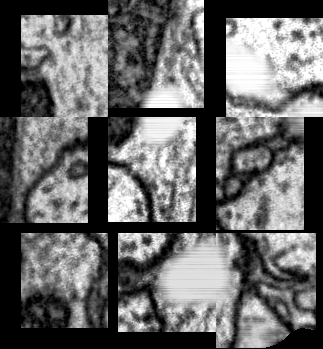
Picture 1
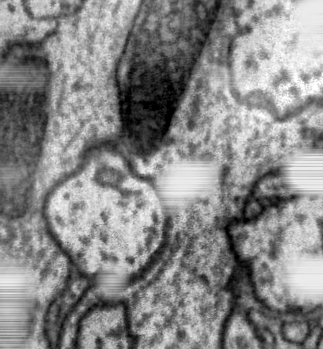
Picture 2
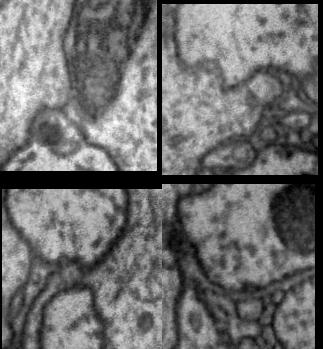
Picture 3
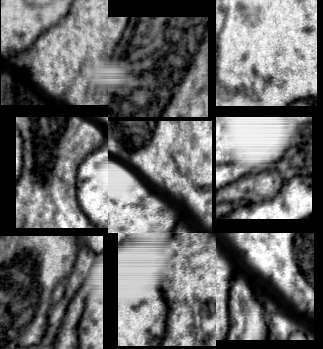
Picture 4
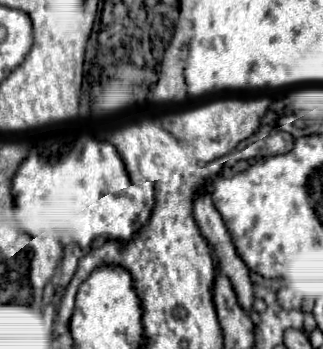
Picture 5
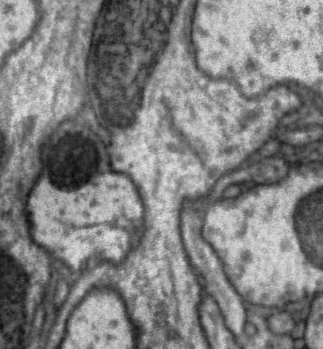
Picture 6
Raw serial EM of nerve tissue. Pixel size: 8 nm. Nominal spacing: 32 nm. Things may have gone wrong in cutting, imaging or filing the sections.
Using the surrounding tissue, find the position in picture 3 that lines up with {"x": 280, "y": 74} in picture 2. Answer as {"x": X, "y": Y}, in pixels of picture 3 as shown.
{"x": 226, "y": 45}

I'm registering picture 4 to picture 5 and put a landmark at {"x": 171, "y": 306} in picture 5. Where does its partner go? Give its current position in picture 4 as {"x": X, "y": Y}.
{"x": 201, "y": 302}

